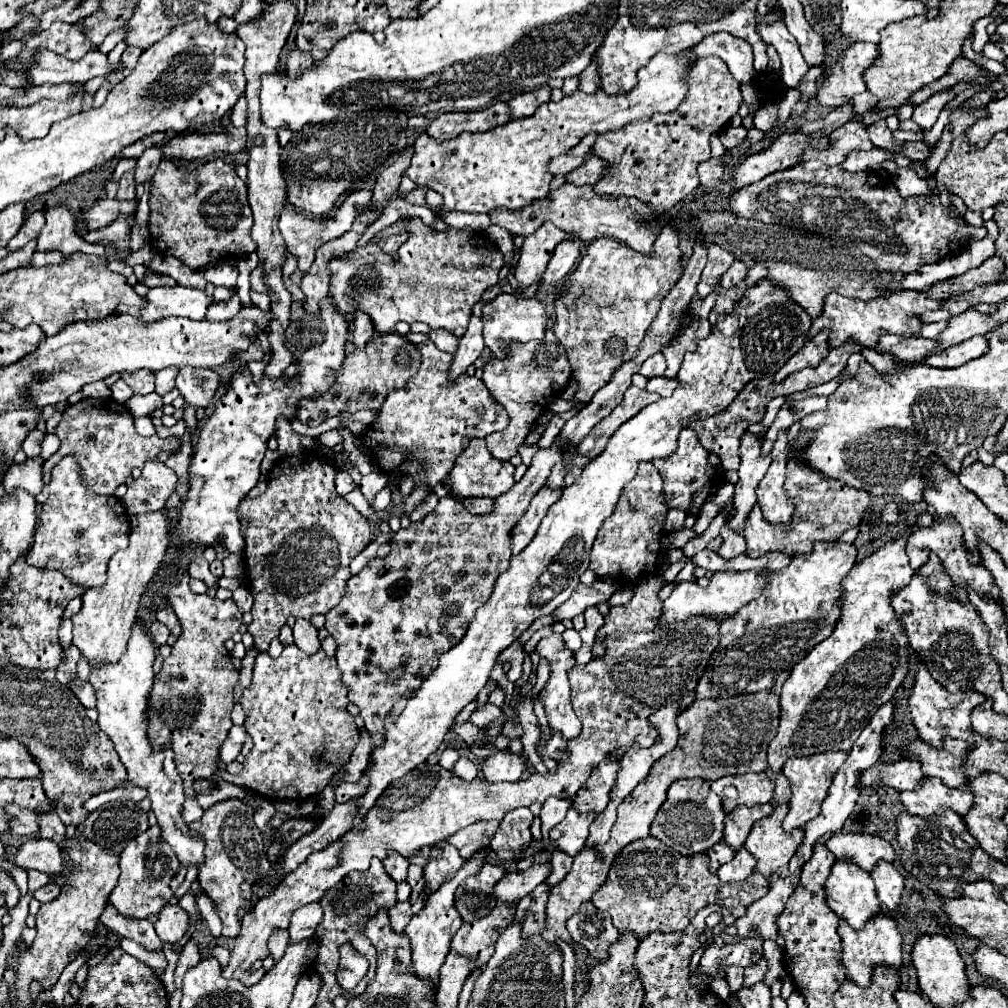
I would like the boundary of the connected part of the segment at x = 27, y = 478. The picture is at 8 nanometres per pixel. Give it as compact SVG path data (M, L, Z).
M28 457L24 463L12 463L4 477L4 489L10 493L12 489L22 487L32 495L38 495L44 487L42 465L44 465L42 457Z

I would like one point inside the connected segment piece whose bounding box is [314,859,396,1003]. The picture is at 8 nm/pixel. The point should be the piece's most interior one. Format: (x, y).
(347, 906)

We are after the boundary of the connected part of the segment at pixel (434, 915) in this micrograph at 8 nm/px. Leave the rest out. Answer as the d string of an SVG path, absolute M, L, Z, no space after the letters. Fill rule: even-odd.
M480 851L476 855L472 855L468 861L464 861L464 865L458 869L458 873L444 881L424 903L422 911L412 915L410 923L406 925L404 933L410 937L412 943L412 963L414 963L414 971L418 977L428 977L434 983L438 983L438 969L442 967L448 951L450 951L450 941L456 935L456 931L462 927L462 917L454 907L454 893L456 889L462 885L462 881L470 875L476 875L478 869L484 865L486 861L486 851Z

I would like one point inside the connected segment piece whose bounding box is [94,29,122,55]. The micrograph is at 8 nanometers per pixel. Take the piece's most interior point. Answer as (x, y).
(111, 40)

